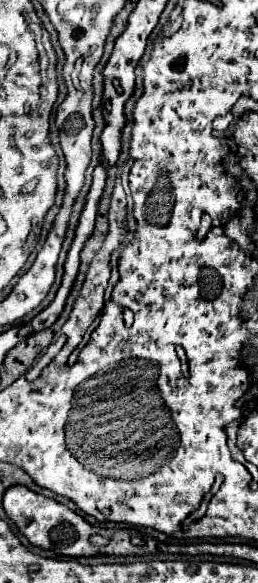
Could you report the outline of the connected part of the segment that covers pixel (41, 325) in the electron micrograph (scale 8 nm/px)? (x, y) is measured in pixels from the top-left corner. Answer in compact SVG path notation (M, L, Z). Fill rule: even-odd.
M70 269L70 271L64 273L64 279L62 279L62 283L60 283L60 289L58 289L54 301L52 301L46 309L42 309L40 315L34 317L34 331L42 331L42 329L46 329L46 327L50 327L50 325L58 319L58 315L60 315L62 309L64 309L64 301L66 301L66 297L68 297L70 289L72 289L74 279L76 279L76 271Z

